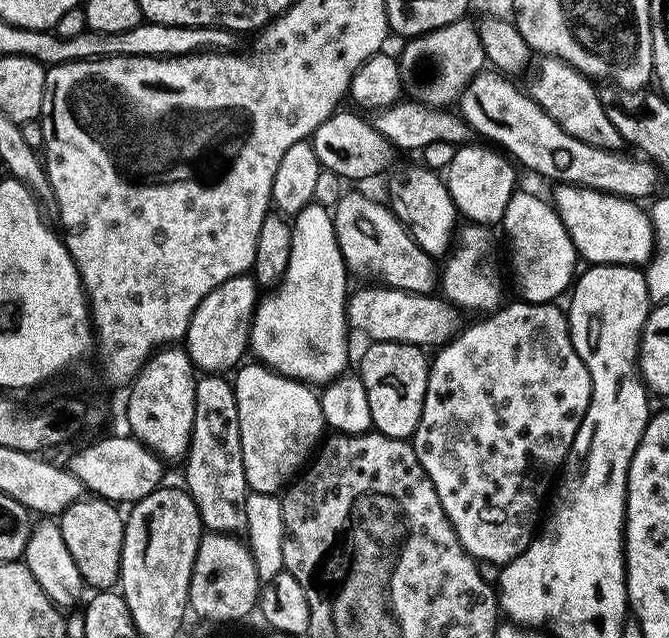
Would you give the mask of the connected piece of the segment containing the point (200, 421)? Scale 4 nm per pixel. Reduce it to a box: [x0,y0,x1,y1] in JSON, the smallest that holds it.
[183,374,249,533]

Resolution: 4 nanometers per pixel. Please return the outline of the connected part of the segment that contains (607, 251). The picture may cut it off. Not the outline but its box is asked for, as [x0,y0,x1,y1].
[554,184,644,265]

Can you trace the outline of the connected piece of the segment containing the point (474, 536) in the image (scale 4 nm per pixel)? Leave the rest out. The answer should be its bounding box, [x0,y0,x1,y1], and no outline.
[410,303,592,566]

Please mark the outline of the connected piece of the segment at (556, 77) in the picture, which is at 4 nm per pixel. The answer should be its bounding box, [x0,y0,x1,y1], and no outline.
[526,54,621,149]

